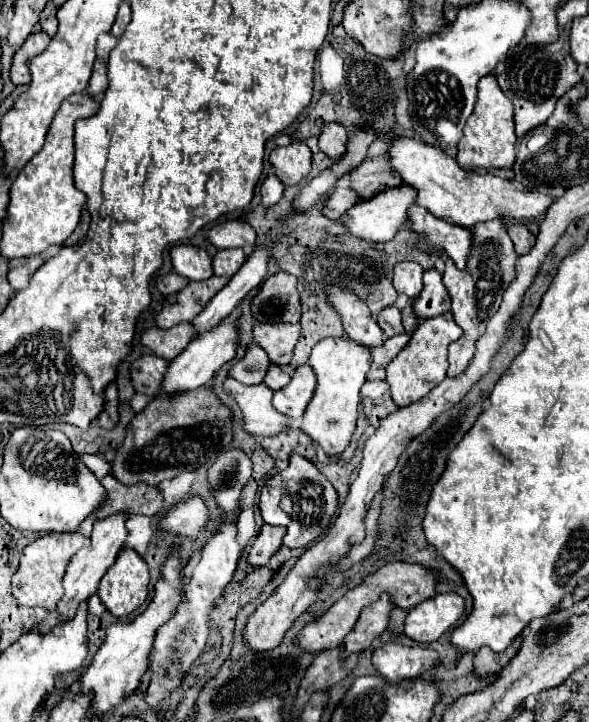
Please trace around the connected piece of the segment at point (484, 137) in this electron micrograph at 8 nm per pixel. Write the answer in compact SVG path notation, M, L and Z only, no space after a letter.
M486 75L478 83L478 101L474 105L472 115L466 121L464 137L458 143L458 163L466 171L474 169L492 169L492 167L512 167L516 161L516 135L514 135L514 119L512 119L512 103L498 87L494 75Z

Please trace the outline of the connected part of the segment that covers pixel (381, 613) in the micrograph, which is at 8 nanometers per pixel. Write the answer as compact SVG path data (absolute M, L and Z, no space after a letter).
M382 595L372 605L364 607L354 629L344 637L344 643L342 643L344 651L360 653L360 651L368 649L380 637L380 633L386 629L390 609L392 609L392 603L386 595Z

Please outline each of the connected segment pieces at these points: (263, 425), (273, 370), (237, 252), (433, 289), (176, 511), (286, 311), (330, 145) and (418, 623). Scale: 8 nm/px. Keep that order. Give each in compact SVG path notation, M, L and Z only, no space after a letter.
M228 377L224 381L224 391L238 403L242 411L242 427L246 433L272 437L286 427L288 417L274 411L272 391L264 387L264 383L242 385L236 379Z
M270 365L268 373L266 373L266 377L264 377L264 383L266 383L272 391L278 391L280 387L284 387L284 385L288 383L288 379L290 379L290 375L288 375L286 371L282 371L282 369L276 367L276 365Z
M220 249L212 257L212 269L220 277L232 277L244 263L244 251L242 249Z
M428 269L424 273L424 291L414 301L414 311L420 319L450 311L450 295L442 283L440 271Z
M192 497L188 501L172 507L166 513L166 517L162 519L160 529L176 533L180 539L184 539L184 537L194 539L198 535L198 531L204 529L206 521L208 521L206 503L200 497Z
M284 271L266 277L258 293L252 297L250 309L260 323L298 323L300 295L296 277Z
M328 123L324 125L320 137L318 137L318 147L330 157L338 159L340 153L344 153L344 143L348 141L348 133L342 125L338 123Z
M436 593L432 599L426 599L408 611L406 621L404 621L404 633L406 633L406 637L410 637L416 643L436 641L442 633L450 631L456 625L456 621L462 617L462 613L464 613L464 599L460 595Z

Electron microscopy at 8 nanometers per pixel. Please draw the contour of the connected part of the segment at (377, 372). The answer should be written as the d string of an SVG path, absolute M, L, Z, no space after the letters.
M394 335L390 339L386 339L380 347L370 349L372 351L372 367L368 371L368 379L384 379L384 369L386 365L394 359L396 353L400 353L400 349L404 347L404 343L408 343L408 335Z

